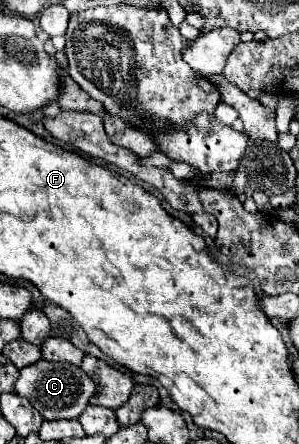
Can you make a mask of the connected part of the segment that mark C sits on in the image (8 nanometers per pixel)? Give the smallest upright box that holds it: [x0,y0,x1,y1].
[16,360,96,420]

